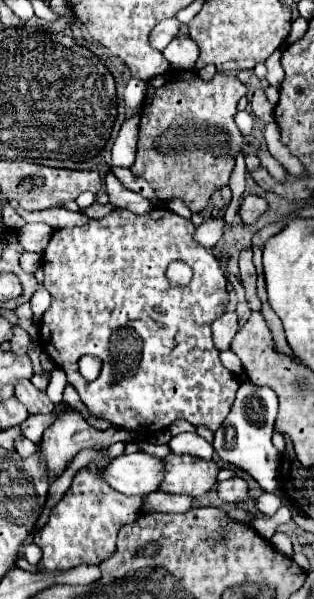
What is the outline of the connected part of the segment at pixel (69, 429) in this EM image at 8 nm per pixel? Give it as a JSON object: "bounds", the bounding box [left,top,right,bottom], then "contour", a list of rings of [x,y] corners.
{"bounds":[40,407,140,481],"contour":[[[66,407],[66,409],[54,419],[54,423],[44,431],[42,451],[40,451],[40,453],[42,453],[42,457],[46,459],[48,471],[50,471],[52,481],[54,481],[56,477],[62,475],[62,471],[66,469],[66,465],[74,459],[74,455],[76,455],[78,451],[82,451],[82,449],[86,449],[86,447],[90,447],[90,449],[108,447],[108,445],[118,443],[118,441],[124,441],[124,443],[140,441],[140,435],[136,435],[134,431],[124,431],[124,429],[120,429],[120,427],[110,427],[108,431],[98,431],[98,429],[94,429],[92,425],[88,425],[86,419],[84,419],[78,411]]]}

